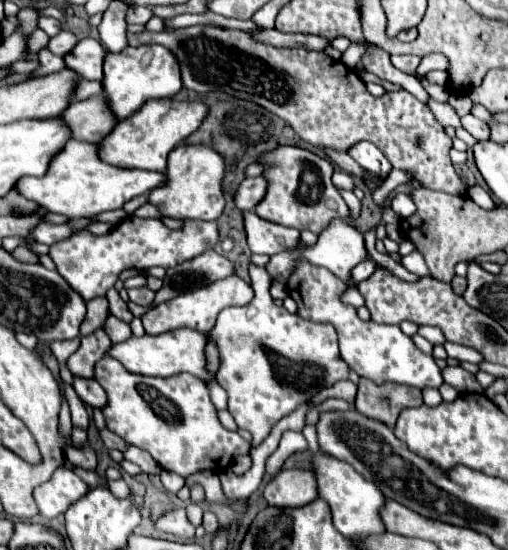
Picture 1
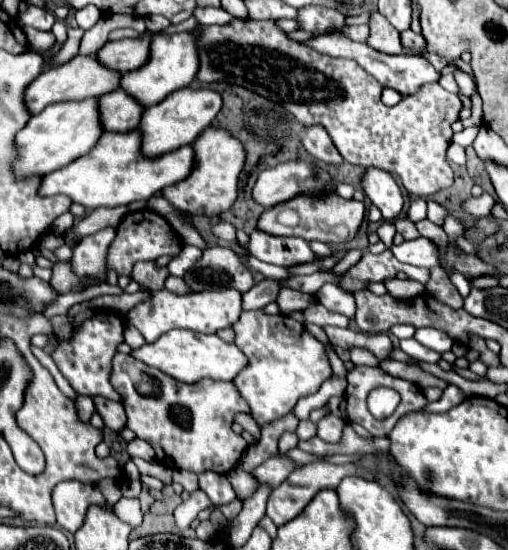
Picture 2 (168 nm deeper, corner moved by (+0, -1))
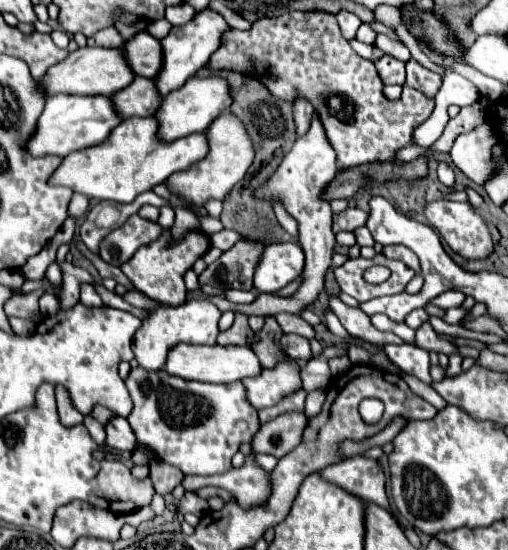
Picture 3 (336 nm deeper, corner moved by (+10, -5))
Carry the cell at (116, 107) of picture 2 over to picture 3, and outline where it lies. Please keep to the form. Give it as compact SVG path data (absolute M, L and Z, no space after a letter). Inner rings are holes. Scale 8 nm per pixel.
M136 77L132 85L122 89L120 93L112 95L116 111L122 119L138 115L138 117L150 117L158 111L162 97L156 89L154 79L148 77Z

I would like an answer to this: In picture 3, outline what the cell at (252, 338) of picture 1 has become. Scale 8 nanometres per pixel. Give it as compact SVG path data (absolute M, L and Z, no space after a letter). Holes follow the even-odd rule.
M296 361L280 363L274 369L262 369L260 377L244 379L244 385L248 389L248 401L252 401L256 409L272 407L284 395L302 387L300 367L296 365Z

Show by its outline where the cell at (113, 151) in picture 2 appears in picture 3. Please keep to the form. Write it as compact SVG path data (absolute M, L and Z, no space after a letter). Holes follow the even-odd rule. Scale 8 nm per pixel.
M156 117L124 119L100 145L70 153L52 175L52 183L68 185L76 193L84 193L90 199L130 203L136 195L154 189L158 183L164 183L172 173L188 169L188 165L208 155L206 133L192 133L176 141L164 143L158 137L158 127L160 123Z

